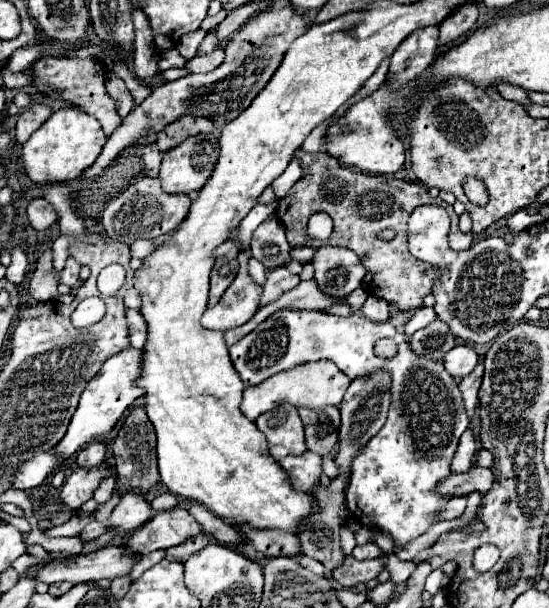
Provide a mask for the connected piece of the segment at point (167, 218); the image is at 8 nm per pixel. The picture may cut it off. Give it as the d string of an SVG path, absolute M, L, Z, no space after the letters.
M141 177L137 183L129 185L121 195L117 195L101 213L101 223L107 235L113 241L121 241L131 245L135 239L155 239L163 233L169 233L179 227L179 223L189 213L189 197L187 195L167 195L161 189L159 179Z

